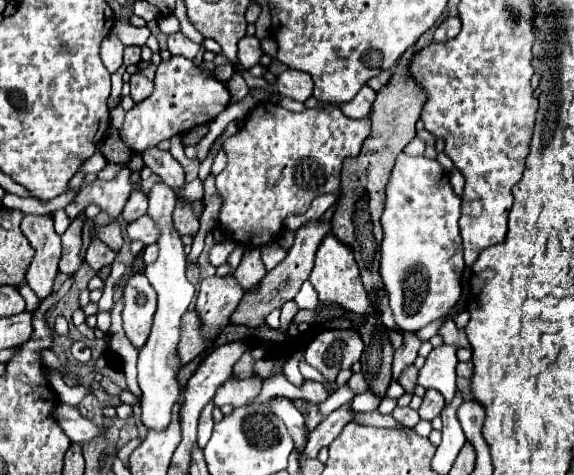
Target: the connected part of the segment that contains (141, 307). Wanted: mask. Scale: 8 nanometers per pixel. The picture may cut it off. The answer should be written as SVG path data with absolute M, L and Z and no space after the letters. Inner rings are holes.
M133 274L123 292L123 330L135 348L141 348L149 336L157 294L143 274Z

